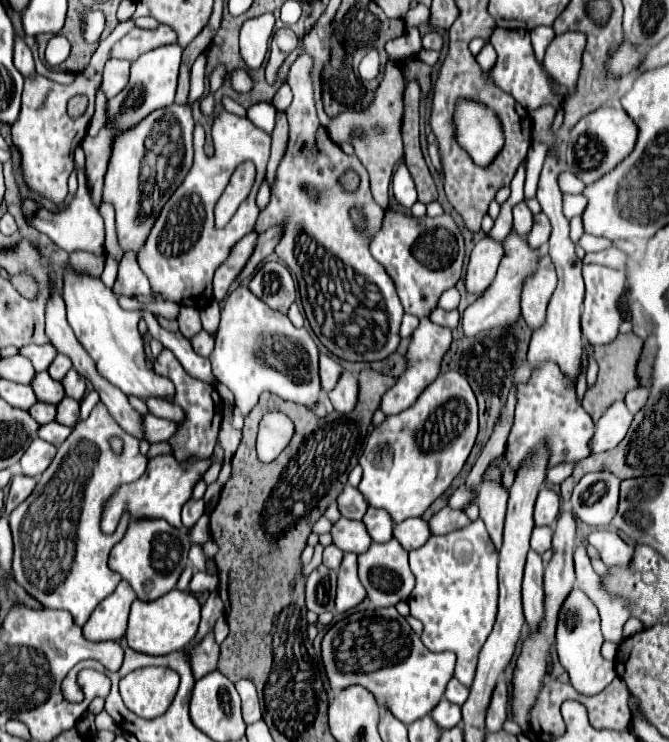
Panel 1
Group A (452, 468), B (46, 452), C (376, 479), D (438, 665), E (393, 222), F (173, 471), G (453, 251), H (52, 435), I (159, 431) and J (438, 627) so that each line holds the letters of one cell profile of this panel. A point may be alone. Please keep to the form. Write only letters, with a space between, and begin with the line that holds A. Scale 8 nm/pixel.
A C
B
D
E G
F
H
I
J

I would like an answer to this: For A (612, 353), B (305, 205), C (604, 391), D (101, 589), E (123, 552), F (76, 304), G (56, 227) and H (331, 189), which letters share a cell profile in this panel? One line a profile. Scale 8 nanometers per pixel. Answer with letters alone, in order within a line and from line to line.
A C
B H
D
E
F
G

